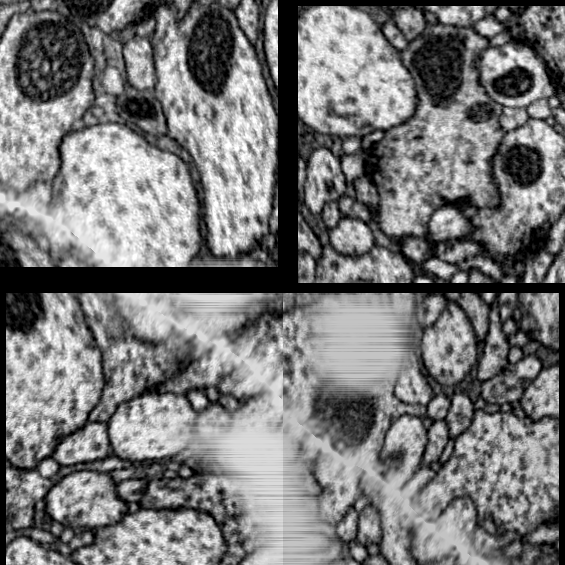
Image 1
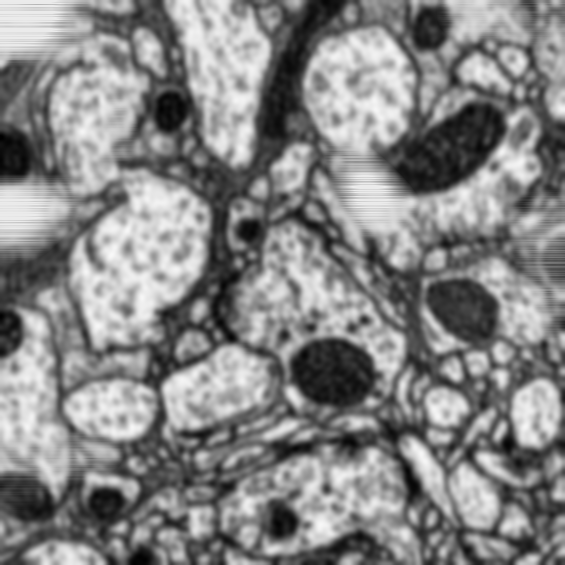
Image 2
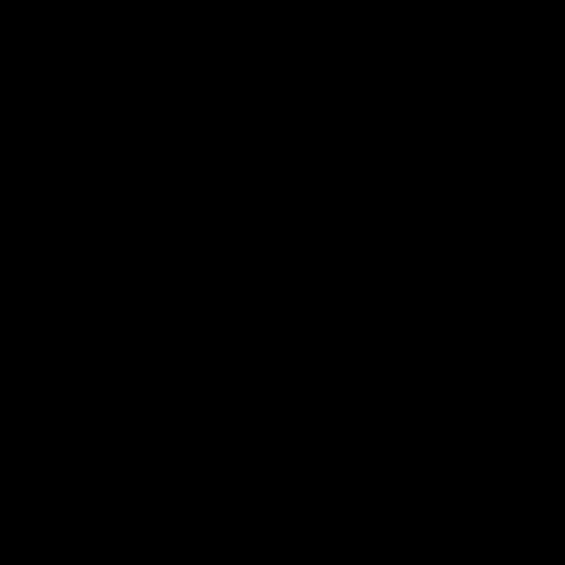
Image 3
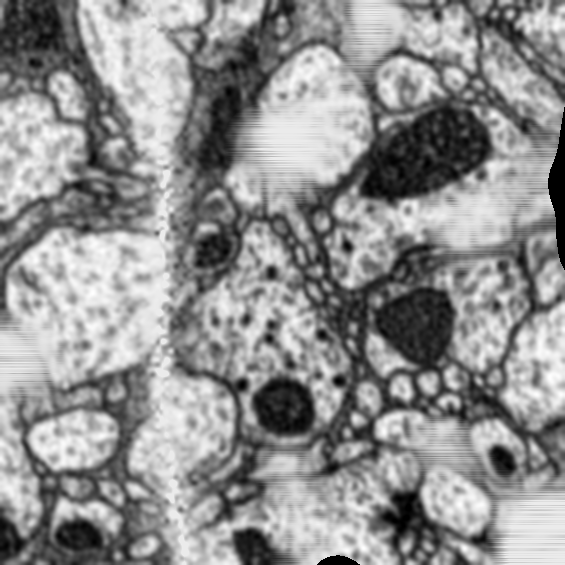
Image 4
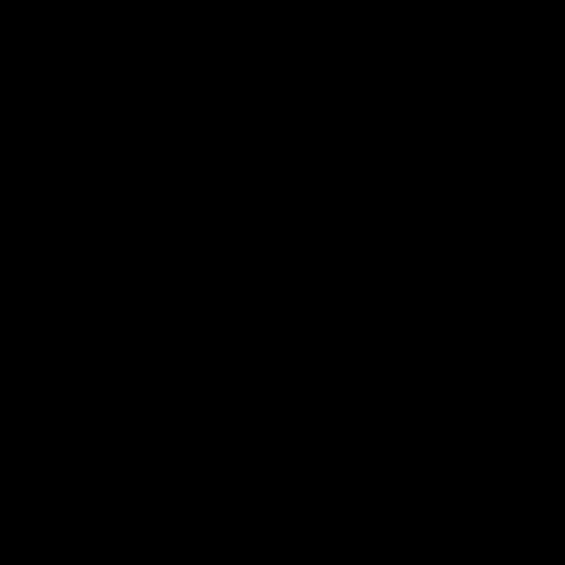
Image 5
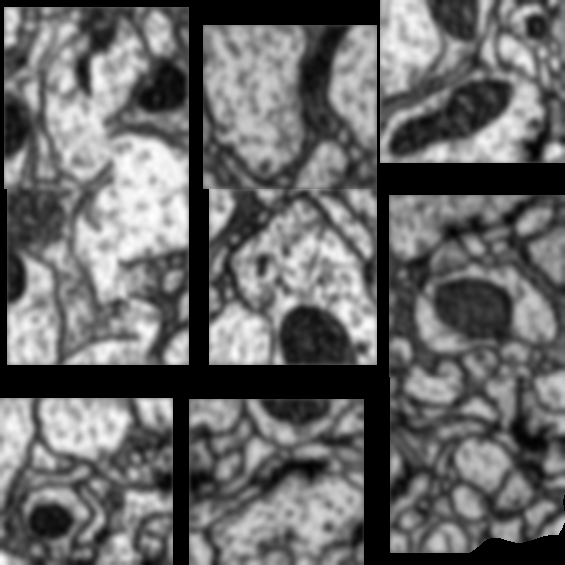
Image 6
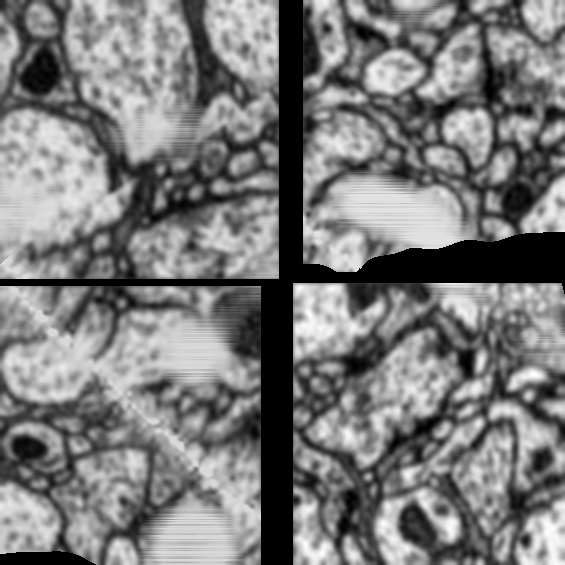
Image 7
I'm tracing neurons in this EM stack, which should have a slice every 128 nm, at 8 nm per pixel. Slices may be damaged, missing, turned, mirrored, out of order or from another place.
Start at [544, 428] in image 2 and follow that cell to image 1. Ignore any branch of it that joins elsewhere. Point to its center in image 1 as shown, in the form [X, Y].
[549, 396]

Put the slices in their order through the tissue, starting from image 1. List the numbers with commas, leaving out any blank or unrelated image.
1, 7, 6, 2, 4

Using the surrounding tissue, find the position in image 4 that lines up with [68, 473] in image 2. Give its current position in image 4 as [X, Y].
[26, 506]

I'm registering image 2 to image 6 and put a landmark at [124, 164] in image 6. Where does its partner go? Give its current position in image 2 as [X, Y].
[124, 228]

